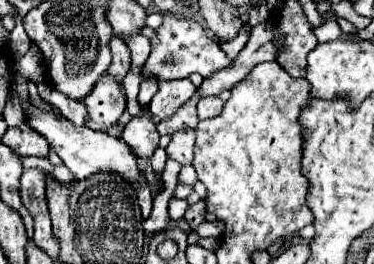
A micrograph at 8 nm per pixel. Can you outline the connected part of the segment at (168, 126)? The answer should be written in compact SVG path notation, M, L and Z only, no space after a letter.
M189 99L179 111L177 115L173 115L167 121L161 121L161 125L157 125L159 135L171 135L175 131L183 131L183 129L195 129L199 123L197 119L197 103L193 103L193 99Z

